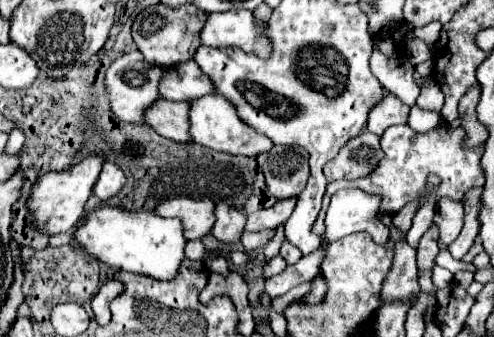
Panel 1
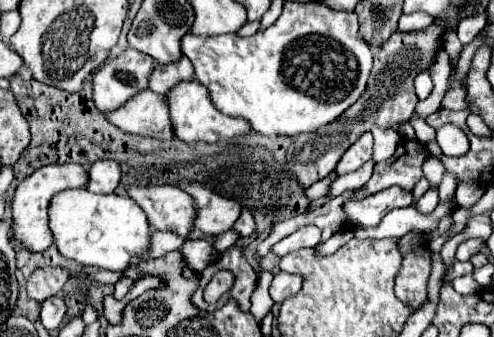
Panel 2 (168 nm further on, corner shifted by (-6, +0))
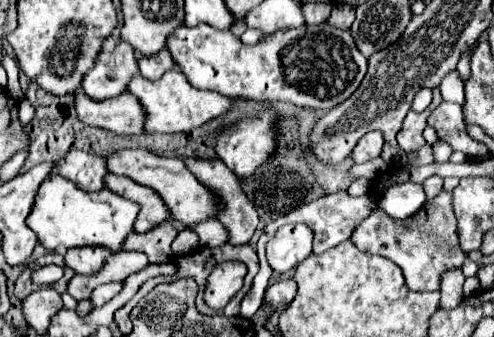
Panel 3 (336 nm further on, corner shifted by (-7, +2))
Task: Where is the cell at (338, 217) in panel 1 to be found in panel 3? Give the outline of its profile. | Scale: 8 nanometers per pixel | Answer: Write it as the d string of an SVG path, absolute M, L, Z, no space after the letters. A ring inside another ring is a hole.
M409 181L409 183L393 185L391 189L387 189L379 197L377 205L383 211L387 211L387 215L395 219L403 219L403 217L411 217L411 213L417 213L425 201L427 197L425 197L423 185Z

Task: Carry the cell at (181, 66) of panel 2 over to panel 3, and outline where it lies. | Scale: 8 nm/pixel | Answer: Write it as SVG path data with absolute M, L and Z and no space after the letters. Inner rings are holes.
M161 49L159 53L151 55L151 57L139 57L139 73L147 79L159 79L167 69L175 67L175 61L171 61L171 55L167 53L167 49Z

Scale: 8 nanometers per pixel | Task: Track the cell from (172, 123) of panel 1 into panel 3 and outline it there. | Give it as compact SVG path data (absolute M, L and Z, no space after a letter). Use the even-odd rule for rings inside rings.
M77 91L75 109L81 123L113 131L117 135L139 135L143 133L143 109L135 97L121 93L119 97L95 101L85 93Z

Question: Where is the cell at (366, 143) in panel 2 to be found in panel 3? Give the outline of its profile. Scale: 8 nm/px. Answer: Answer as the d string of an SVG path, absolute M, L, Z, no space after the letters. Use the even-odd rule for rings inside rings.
M371 131L367 133L359 143L357 147L353 149L353 159L355 163L365 163L373 157L379 157L381 155L381 149L383 149L383 143L385 143L385 137L381 131Z

